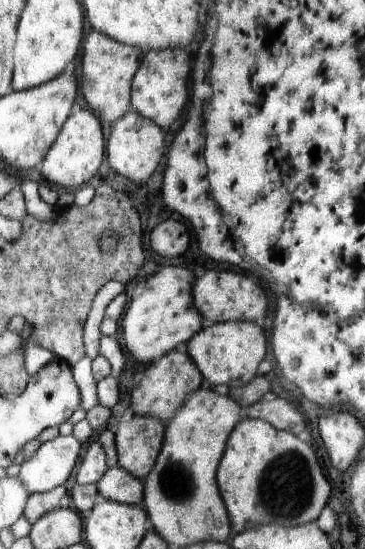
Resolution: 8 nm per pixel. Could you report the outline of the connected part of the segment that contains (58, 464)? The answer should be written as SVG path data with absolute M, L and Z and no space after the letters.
M58 435L22 462L16 478L20 479L30 495L64 485L78 462L80 448L82 445L74 435Z

